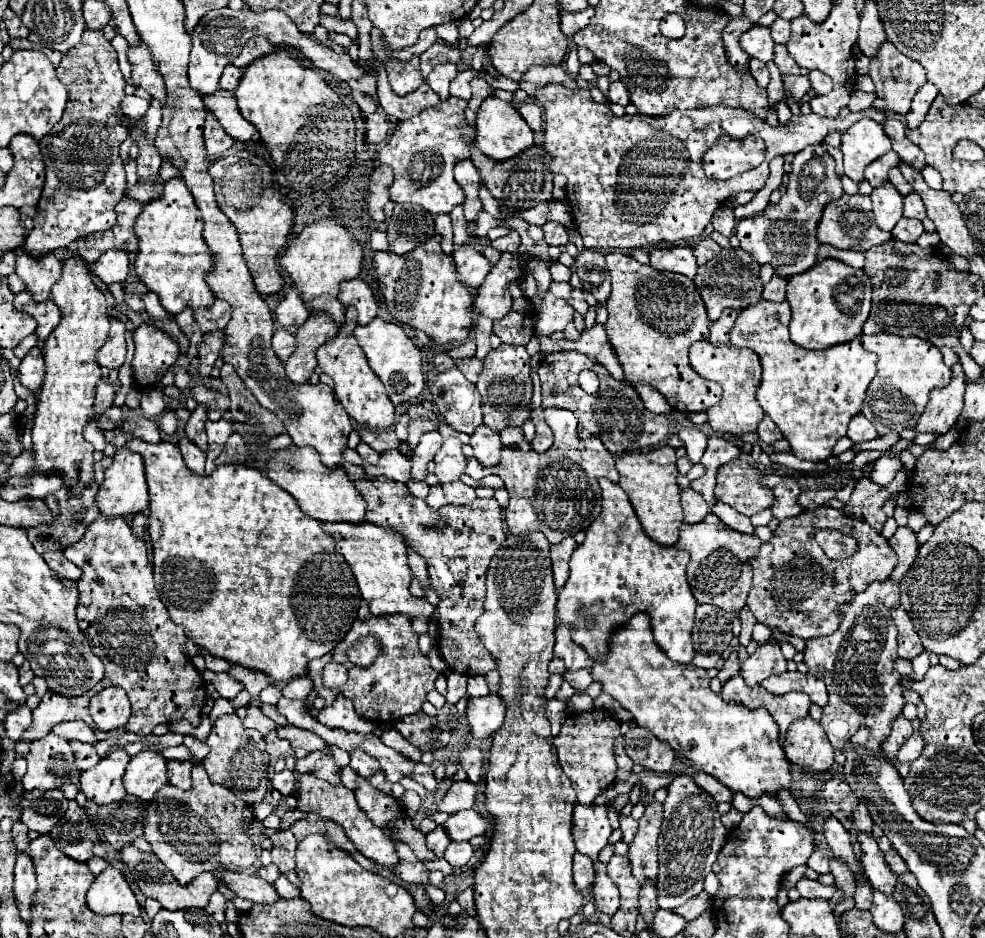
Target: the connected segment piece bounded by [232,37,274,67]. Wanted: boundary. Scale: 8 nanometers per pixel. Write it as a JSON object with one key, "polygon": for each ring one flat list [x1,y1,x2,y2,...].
{"polygon":[[254,37,254,39,250,39,244,47,242,47,242,51,240,51,240,55,234,59,234,67,246,67,246,65,250,65,254,59,258,59,258,57,262,57,262,55,266,55,266,53,272,53,274,51,274,45,268,41,268,39,262,39,262,37]]}

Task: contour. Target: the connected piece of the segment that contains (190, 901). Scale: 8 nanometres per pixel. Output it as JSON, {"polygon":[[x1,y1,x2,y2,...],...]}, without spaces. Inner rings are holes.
{"polygon":[[126,847,120,851,120,859,128,865,128,871,130,875,136,879,138,887,142,889,142,893,146,897,154,897,160,901,160,905,164,909,170,909,170,911,176,911,176,909,190,909,190,907,206,907,208,905,208,899,214,891,218,891,218,885,220,881,216,879,214,873,206,873,206,875,198,875,192,883,188,883,186,887,182,887,174,875,158,861,158,857,154,855,148,855,148,853,140,853,136,847]]}

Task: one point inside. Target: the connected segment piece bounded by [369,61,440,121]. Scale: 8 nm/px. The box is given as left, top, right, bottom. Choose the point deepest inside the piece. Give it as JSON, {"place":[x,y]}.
{"place":[402,108]}

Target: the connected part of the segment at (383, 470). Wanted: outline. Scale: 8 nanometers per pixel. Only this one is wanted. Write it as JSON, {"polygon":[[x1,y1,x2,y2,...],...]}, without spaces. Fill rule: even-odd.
{"polygon":[[382,451,378,465,368,465,364,461,364,471,372,477,384,475,394,481,410,481,410,461,400,451]]}

